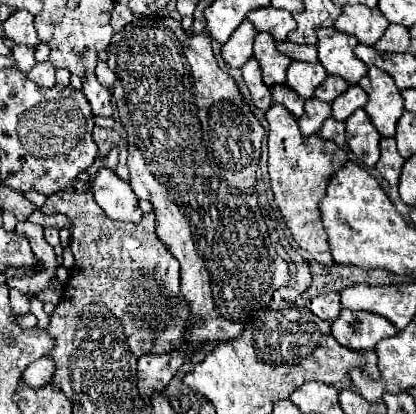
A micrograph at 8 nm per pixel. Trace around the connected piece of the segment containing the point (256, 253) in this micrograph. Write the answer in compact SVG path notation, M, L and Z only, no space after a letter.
M145 18L145 20L135 20L133 24L129 24L123 32L113 34L113 40L107 48L109 52L109 68L117 74L117 80L113 84L113 96L119 108L119 118L123 128L127 130L127 166L131 172L131 188L135 192L135 196L139 200L149 200L153 204L155 216L157 216L157 234L161 236L161 240L169 246L173 256L179 256L179 264L181 264L181 292L183 296L191 302L191 340L189 344L183 346L183 350L179 350L177 354L163 354L163 356L155 356L155 354L147 354L143 358L137 360L137 386L141 396L149 398L153 390L163 392L169 384L169 380L175 376L175 372L181 368L181 364L187 360L187 356L191 356L197 350L197 342L199 340L207 340L207 342L219 342L219 340L229 340L229 338L237 338L243 328L245 322L249 318L249 314L261 306L265 306L275 290L283 286L287 286L289 282L289 266L287 262L275 252L271 240L269 240L269 232L267 232L267 224L263 220L261 208L259 208L259 194L255 190L255 170L259 164L259 156L261 156L261 140L263 140L263 126L259 124L259 120L253 116L253 112L249 110L249 106L243 102L243 96L239 94L239 88L235 84L235 80L223 72L215 60L213 48L211 48L211 38L207 32L189 36L181 24L173 18Z

